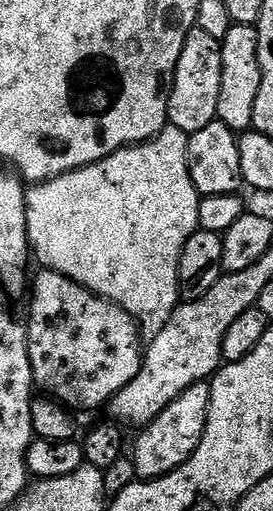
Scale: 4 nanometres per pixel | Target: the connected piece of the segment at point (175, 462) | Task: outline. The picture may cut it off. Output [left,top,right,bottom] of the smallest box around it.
[132,382,211,481]

